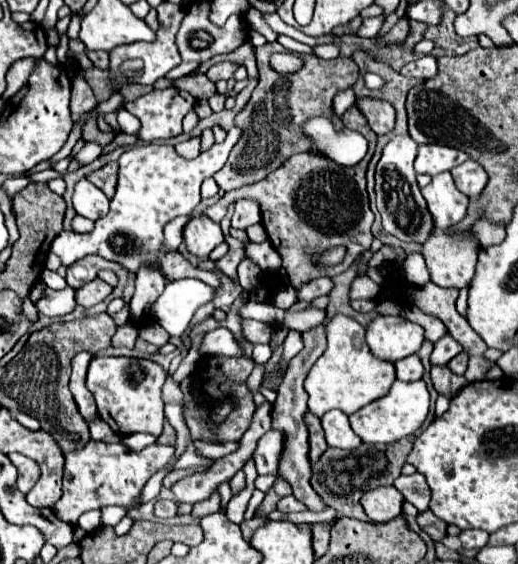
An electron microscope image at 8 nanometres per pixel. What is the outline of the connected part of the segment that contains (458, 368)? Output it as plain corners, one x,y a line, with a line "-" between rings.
463,351
463,353
459,353
457,357
453,357
449,363
447,363
447,367
455,373
455,375
463,375
465,373
465,369
467,369
467,353

